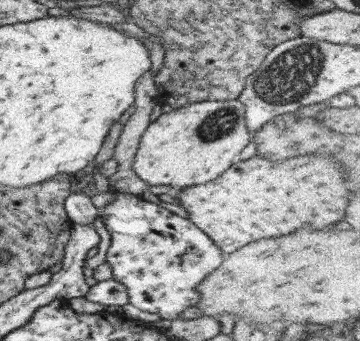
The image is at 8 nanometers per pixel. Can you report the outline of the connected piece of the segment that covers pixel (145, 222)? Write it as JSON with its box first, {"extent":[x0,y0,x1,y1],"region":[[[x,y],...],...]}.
{"extent":[99,194,224,319],"region":[[[113,194],[114,200],[108,206],[99,209],[99,216],[112,237],[105,262],[111,266],[113,279],[126,287],[129,304],[132,306],[141,311],[159,314],[162,319],[181,319],[180,314],[200,302],[197,288],[206,276],[222,264],[224,253],[190,219],[180,217],[160,205],[147,202],[140,196]]]}

